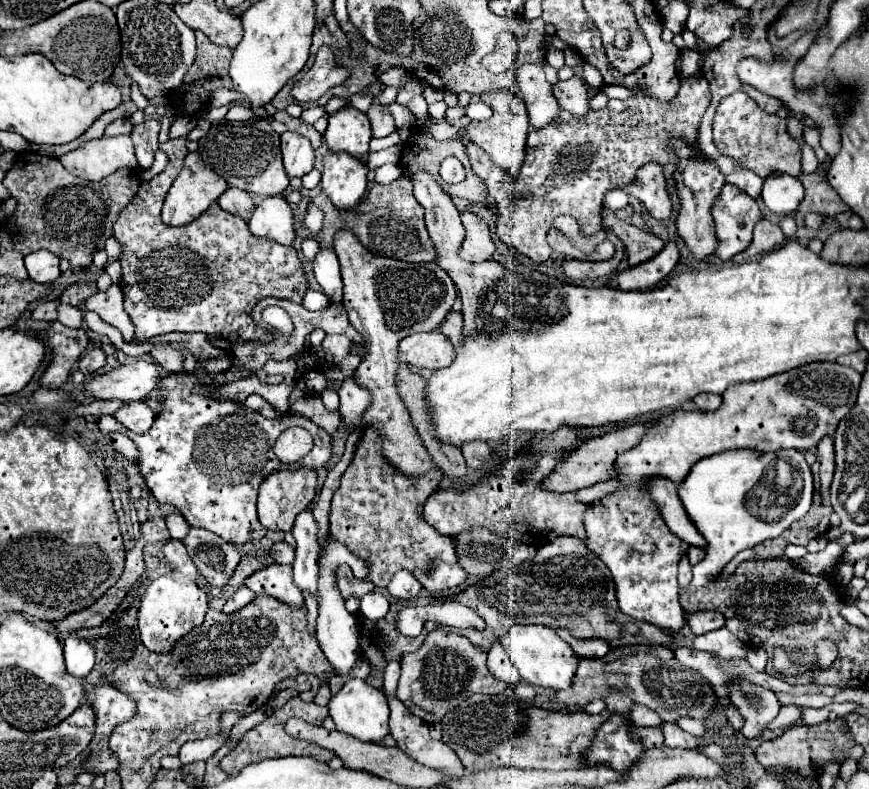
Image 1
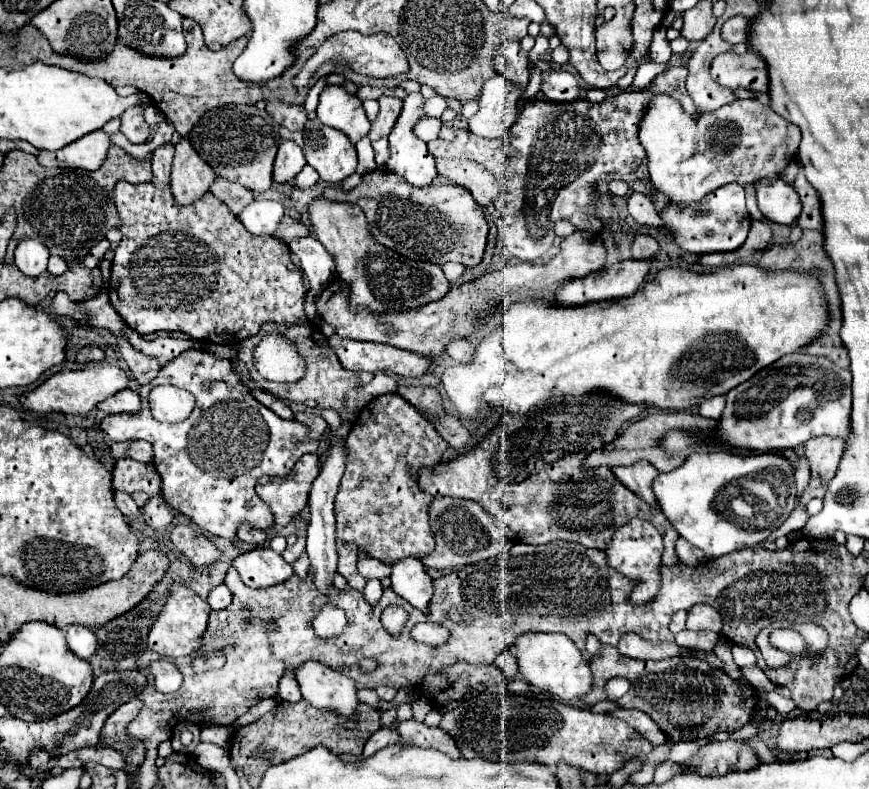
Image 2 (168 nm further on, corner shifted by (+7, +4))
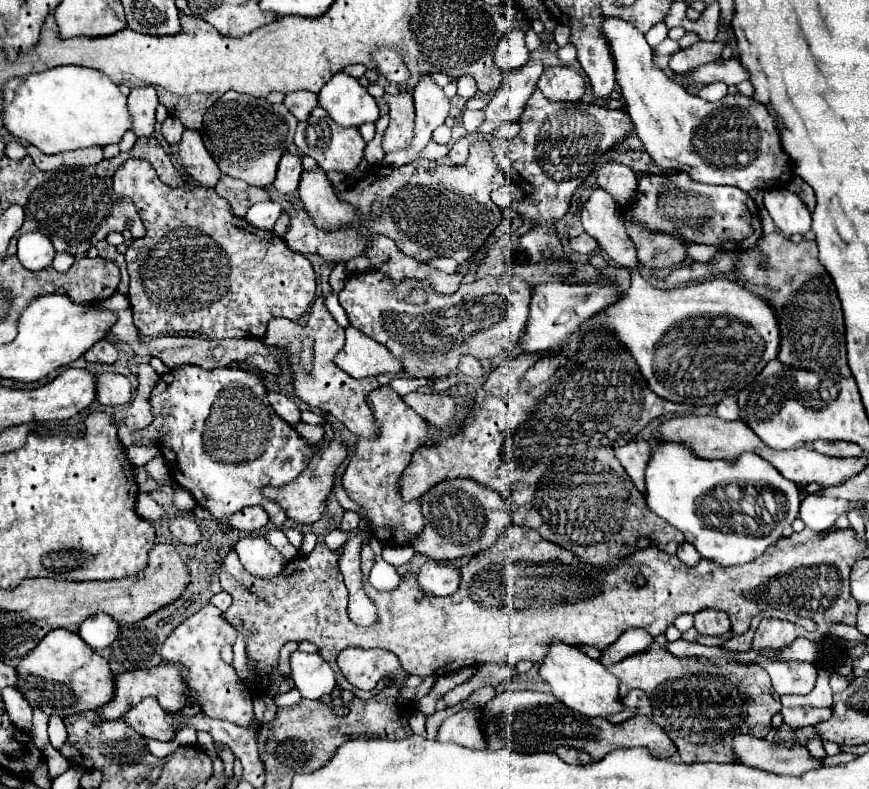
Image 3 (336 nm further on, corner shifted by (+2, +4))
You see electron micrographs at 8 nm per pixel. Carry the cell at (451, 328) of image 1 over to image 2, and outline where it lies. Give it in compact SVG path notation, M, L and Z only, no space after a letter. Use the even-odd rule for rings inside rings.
M461 337L461 339L449 341L449 345L447 345L447 355L449 355L451 359L455 359L457 363L465 363L465 361L471 359L473 347L475 347L475 343L473 343L471 339L463 339L463 337Z

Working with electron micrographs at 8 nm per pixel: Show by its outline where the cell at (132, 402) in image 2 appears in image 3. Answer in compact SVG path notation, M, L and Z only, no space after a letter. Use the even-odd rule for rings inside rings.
M96 373L98 379L98 401L102 405L126 405L130 401L132 389L130 381L124 375L118 373Z

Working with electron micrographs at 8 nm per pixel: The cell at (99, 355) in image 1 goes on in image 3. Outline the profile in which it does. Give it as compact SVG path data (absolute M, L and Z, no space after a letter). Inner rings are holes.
M98 341L92 349L84 353L84 359L90 363L114 363L118 359L118 349L112 341Z

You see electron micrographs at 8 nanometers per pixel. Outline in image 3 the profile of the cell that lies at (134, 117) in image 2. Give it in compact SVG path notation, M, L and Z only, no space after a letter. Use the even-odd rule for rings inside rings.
M134 87L128 95L128 109L132 117L132 131L138 137L150 137L154 131L154 109L158 95L154 87Z

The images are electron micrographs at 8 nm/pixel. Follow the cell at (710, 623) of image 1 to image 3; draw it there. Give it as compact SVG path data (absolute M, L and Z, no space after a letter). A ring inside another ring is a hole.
M704 609L694 615L694 627L702 635L718 637L718 635L724 635L726 631L730 631L730 619L726 617L726 613L718 611L718 609Z

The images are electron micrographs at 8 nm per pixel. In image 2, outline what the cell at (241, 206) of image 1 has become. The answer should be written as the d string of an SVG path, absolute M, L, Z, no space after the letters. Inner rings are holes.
M217 177L215 179L215 183L211 185L211 193L217 199L221 199L231 209L233 215L239 215L253 201L253 193L249 189L245 189L239 183L227 181L223 177Z

